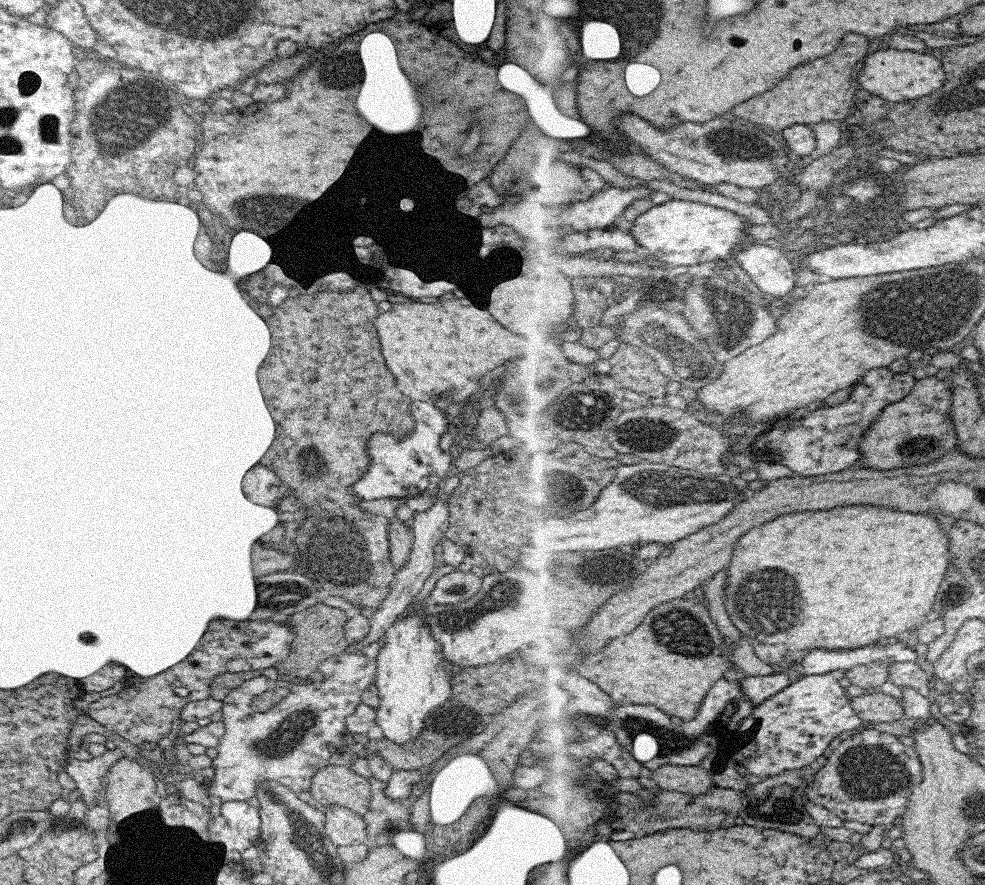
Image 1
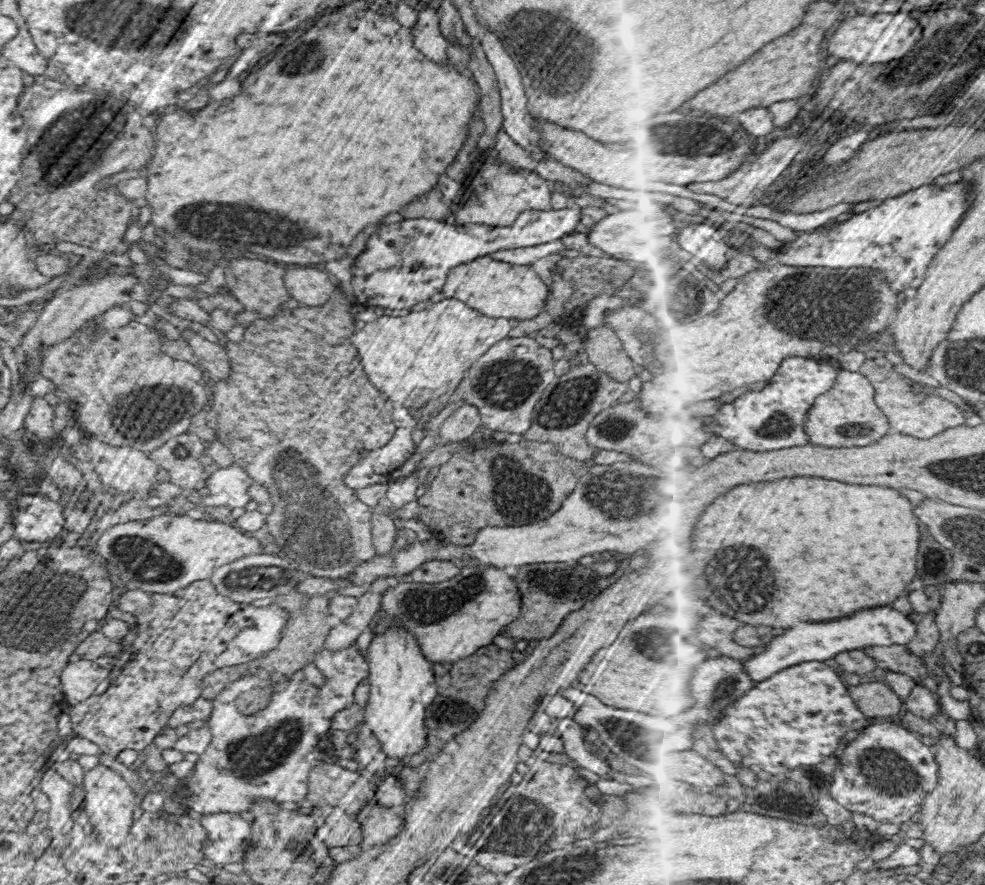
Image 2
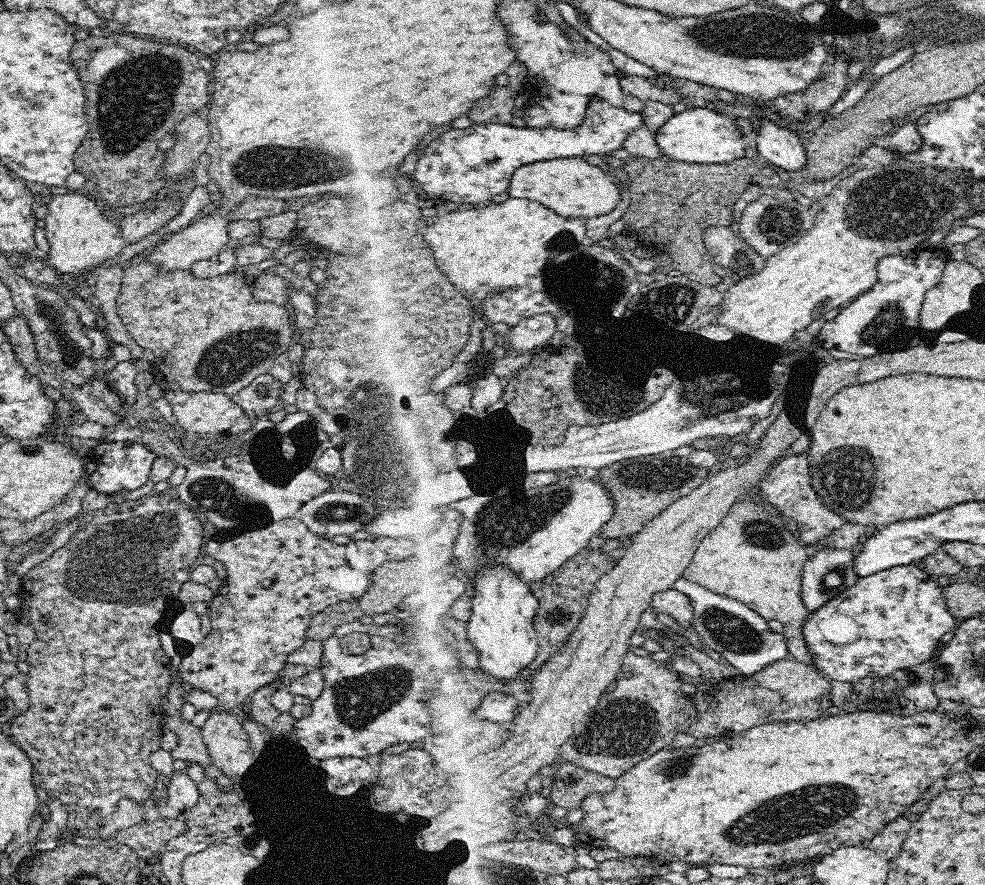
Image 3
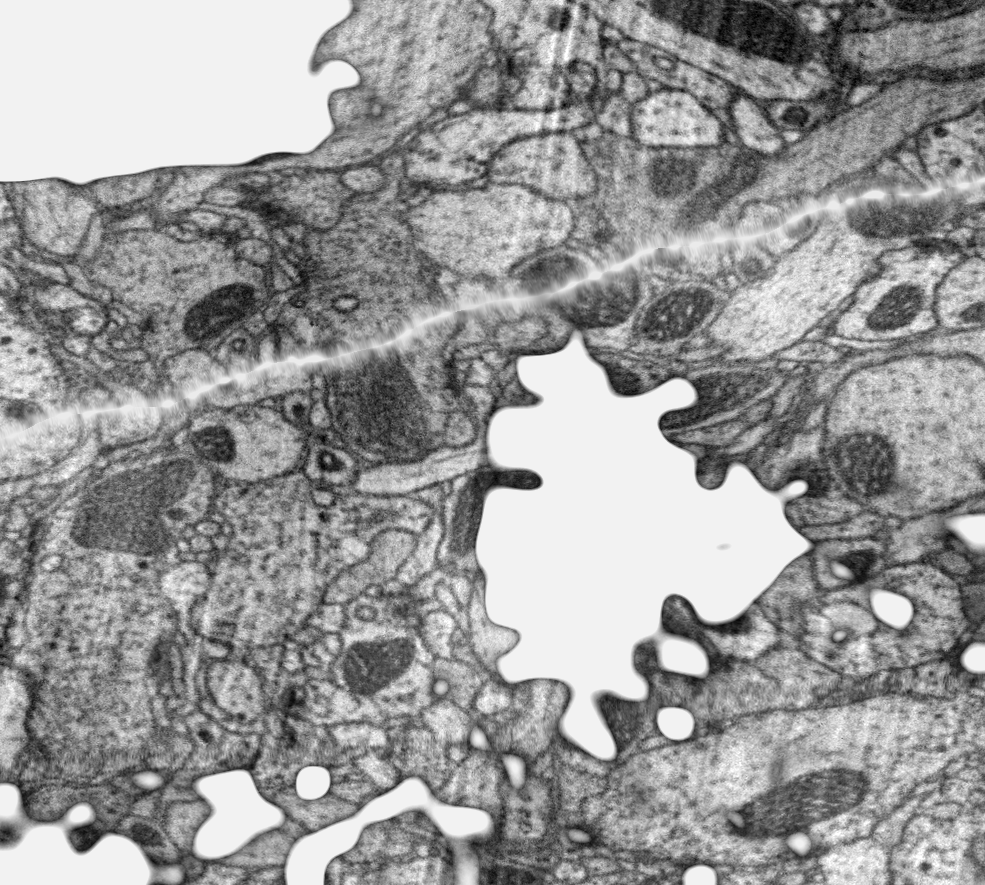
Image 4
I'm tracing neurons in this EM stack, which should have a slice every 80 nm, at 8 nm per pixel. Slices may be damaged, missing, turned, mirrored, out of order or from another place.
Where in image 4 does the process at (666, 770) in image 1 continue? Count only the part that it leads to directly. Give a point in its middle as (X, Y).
(795, 672)

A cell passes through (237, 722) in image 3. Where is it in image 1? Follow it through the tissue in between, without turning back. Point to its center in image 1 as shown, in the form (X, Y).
(134, 803)

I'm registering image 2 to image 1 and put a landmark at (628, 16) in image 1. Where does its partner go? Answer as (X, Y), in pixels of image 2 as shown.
(572, 51)

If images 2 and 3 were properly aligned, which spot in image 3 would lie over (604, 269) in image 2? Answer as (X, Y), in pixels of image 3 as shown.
(684, 175)

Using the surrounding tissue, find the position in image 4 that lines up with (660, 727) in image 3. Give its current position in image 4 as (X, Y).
(645, 716)

